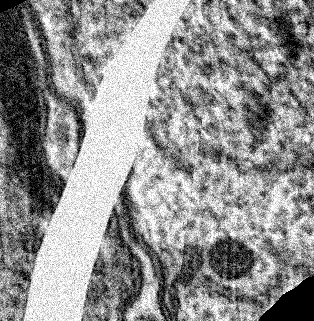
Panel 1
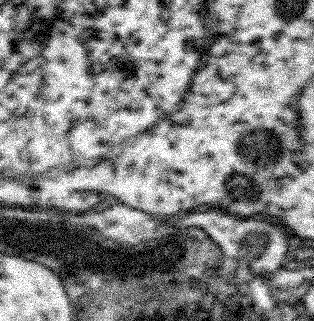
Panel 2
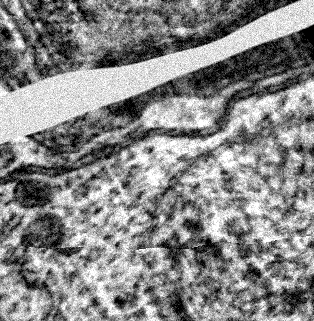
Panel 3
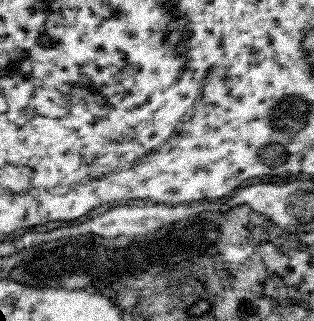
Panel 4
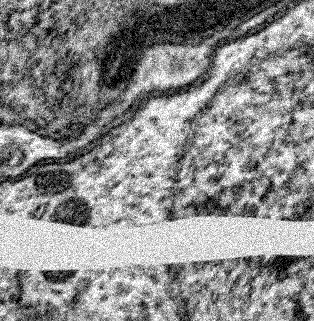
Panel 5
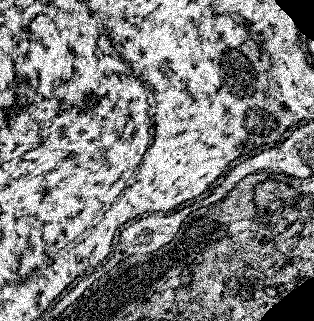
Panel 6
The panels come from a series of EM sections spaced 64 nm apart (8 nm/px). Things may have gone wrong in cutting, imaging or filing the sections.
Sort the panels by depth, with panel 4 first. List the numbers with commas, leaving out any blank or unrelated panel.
4, 2, 6, 1, 5, 3

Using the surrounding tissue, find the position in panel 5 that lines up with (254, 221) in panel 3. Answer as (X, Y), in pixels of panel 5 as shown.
(265, 148)

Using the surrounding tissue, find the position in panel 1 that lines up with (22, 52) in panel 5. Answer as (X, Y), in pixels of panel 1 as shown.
(2, 275)

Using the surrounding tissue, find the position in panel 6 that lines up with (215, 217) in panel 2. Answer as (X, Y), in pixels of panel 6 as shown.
(258, 160)

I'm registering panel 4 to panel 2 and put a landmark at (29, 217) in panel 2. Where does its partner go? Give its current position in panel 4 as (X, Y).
(41, 238)

